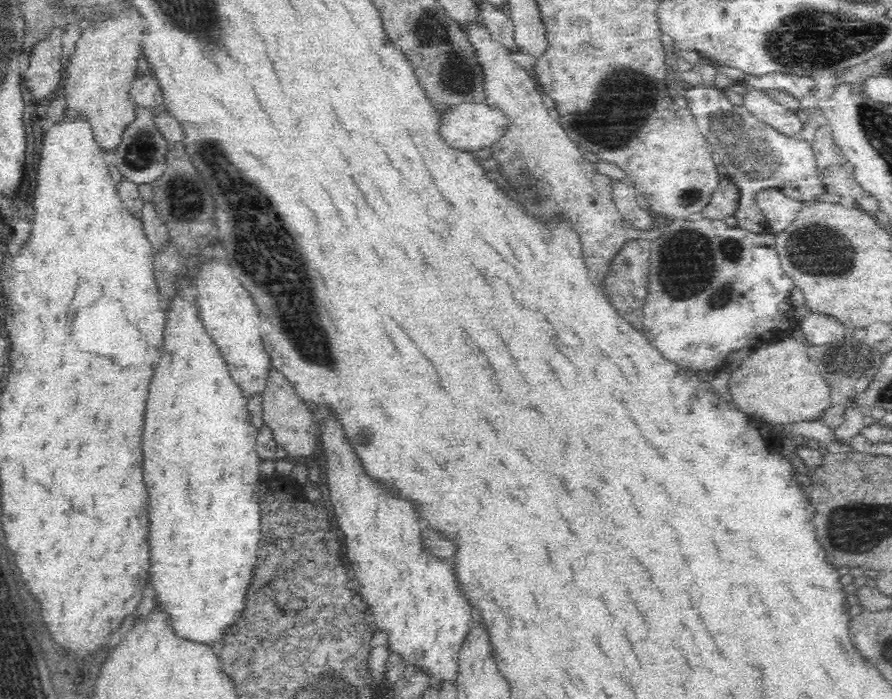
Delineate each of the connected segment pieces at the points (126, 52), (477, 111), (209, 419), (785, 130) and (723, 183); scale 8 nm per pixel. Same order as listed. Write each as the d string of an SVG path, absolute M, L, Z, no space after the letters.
M130 10L128 18L124 20L112 18L112 20L104 20L98 24L93 22L90 28L86 27L82 31L76 45L76 52L69 57L69 65L65 68L68 77L64 83L66 98L64 119L70 122L78 119L88 122L99 148L107 152L109 159L113 158L118 146L122 144L127 126L137 119L135 108L128 101L128 90L135 79L136 58L140 54L140 32L142 32L142 22L134 10Z
M462 103L451 105L444 110L441 134L454 148L478 151L486 147L491 148L496 141L504 138L511 124L512 119L496 106L488 103Z
M189 273L180 282L180 292L173 300L169 311L167 311L166 332L164 332L164 356L162 362L156 368L150 396L148 396L148 410L146 410L146 424L144 424L144 482L150 496L150 584L156 594L158 610L168 616L168 624L174 630L178 638L192 641L194 644L202 644L215 652L216 656L224 650L225 636L230 635L230 630L242 622L243 612L247 607L246 592L248 592L250 581L253 577L253 570L257 558L257 546L261 540L260 509L258 506L258 484L260 482L260 461L257 454L256 438L257 433L251 420L248 418L246 400L242 398L240 388L232 382L226 361L220 356L216 343L208 338L208 333L200 324L198 317L194 289L192 288L192 277Z
M748 89L743 104L761 124L766 123L788 138L797 138L802 130L802 120L796 110L778 104L764 91Z
M722 176L715 187L711 200L702 208L703 218L718 220L735 216L739 202L738 187L727 176Z

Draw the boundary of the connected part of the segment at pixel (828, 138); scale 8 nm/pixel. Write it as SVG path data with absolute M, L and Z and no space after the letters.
M825 122L817 128L816 140L812 142L812 153L819 171L823 171L828 166L849 165L842 150L836 144L832 136L832 128Z

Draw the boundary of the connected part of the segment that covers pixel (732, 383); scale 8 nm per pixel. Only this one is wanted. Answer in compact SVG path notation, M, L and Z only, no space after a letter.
M793 336L781 341L759 344L733 371L727 386L738 410L775 427L796 422L820 421L822 413L832 405L831 385L819 373L816 362L808 354L807 345Z

